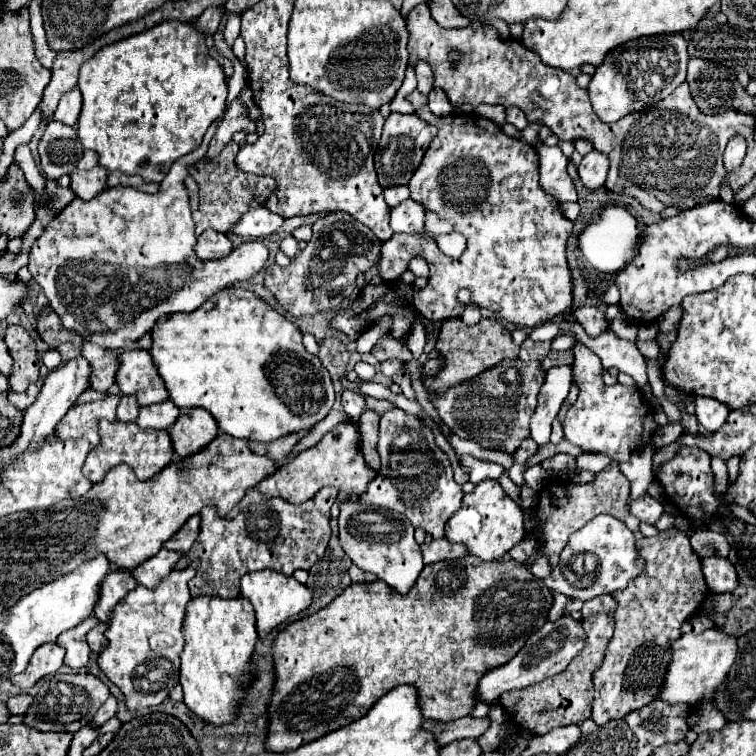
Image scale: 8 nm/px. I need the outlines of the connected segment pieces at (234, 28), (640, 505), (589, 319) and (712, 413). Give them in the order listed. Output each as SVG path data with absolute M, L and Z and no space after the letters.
M233 13L233 15L229 15L229 21L227 21L225 29L223 29L225 43L227 43L229 47L233 47L233 41L237 39L237 35L239 35L239 15Z
M641 495L641 497L637 497L637 499L633 499L631 503L629 503L629 507L631 507L631 513L639 519L639 521L647 521L647 523L651 523L651 525L655 525L655 521L661 517L661 513L663 513L663 503L661 501L657 501L657 499L653 499L651 495Z
M581 307L581 309L575 309L575 317L583 325L583 329L587 331L589 337L597 337L605 329L609 329L609 323L603 319L605 315L603 315L603 311L599 307Z
M695 397L695 415L699 425L703 425L709 433L713 433L725 423L729 407L709 397Z

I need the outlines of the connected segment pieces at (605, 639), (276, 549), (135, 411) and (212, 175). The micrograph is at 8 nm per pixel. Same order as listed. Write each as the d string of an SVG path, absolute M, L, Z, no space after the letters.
M613 613L589 615L583 619L583 627L585 627L585 647L581 649L581 655L577 655L561 675L553 675L533 687L525 687L519 691L513 689L501 695L501 705L513 719L515 727L529 729L535 735L545 735L555 727L565 727L571 723L579 725L591 717L591 701L593 701L591 675L601 665L605 657L605 649L613 637L613 629L615 629Z
M325 487L301 507L293 507L283 499L267 499L257 505L255 529L249 525L249 513L241 513L235 519L223 519L213 507L203 507L199 513L201 531L197 539L201 545L201 551L197 553L201 569L197 567L197 575L189 581L191 597L235 597L239 595L239 579L245 573L267 567L283 575L293 575L297 569L311 569L327 549L331 537L331 505L338 493L335 487Z
M123 395L119 405L117 405L117 421L135 421L139 415L139 405L137 399Z
M229 141L217 157L199 159L195 165L189 167L189 175L199 185L199 209L193 213L195 237L199 237L205 229L215 229L225 233L229 227L233 227L241 219L245 211L257 207L257 203L263 205L267 195L275 189L275 181L271 177L257 177L245 171L239 171L235 167L237 151L239 151L239 145Z

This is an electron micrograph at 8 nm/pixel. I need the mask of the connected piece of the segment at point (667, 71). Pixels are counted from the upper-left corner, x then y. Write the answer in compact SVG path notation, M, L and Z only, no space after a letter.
M681 33L639 37L623 43L605 57L605 63L597 67L597 73L589 83L595 113L601 121L617 121L633 111L643 111L645 107L655 105L685 81L687 59L687 43Z

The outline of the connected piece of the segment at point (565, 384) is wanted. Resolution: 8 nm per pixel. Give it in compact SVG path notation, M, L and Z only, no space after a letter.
M567 365L553 367L553 369L547 371L545 383L543 383L543 387L539 391L537 409L533 413L533 423L531 423L533 441L537 445L549 443L551 423L557 417L559 407L561 407L561 403L565 401L565 397L569 393L571 381L573 381L573 371Z

